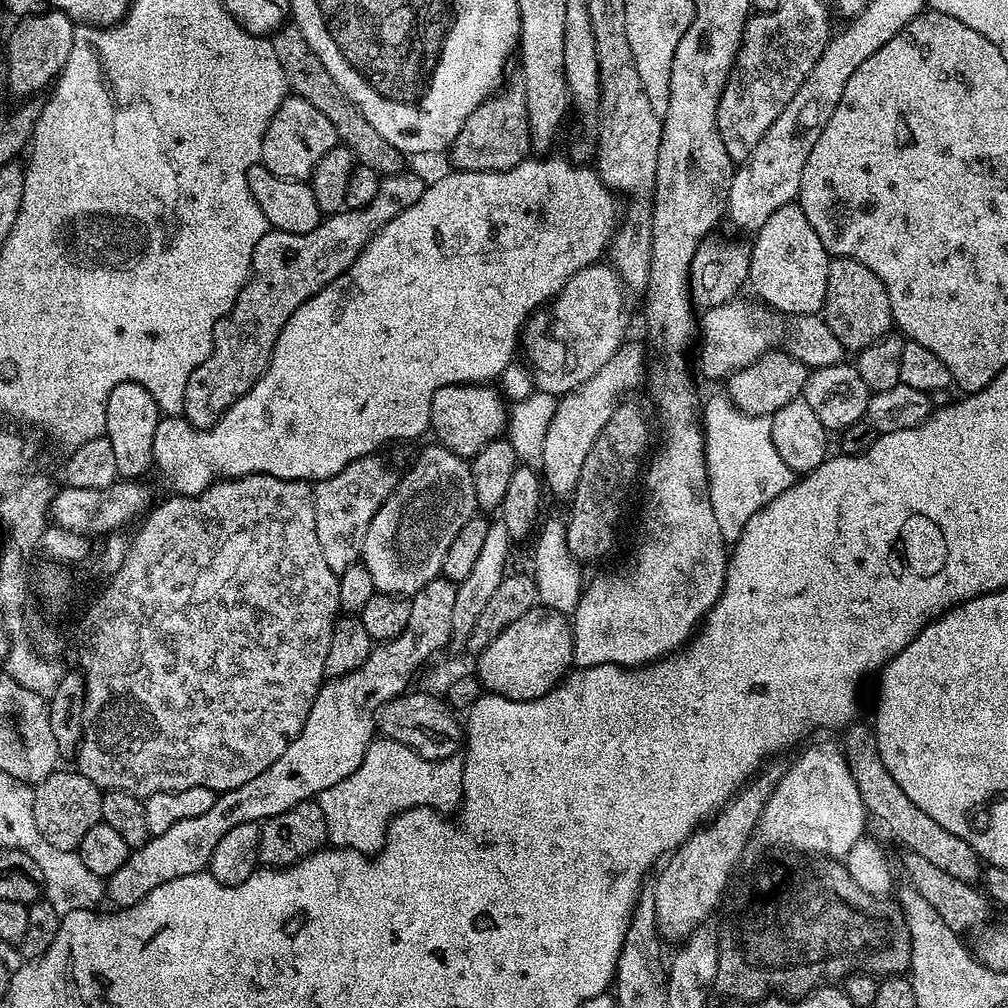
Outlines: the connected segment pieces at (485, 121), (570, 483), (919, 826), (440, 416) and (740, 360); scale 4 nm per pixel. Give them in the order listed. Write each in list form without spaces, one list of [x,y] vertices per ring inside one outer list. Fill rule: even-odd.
[[[520,86],[506,88],[479,104],[470,118],[466,118],[462,130],[458,130],[450,146],[453,169],[462,172],[505,172],[529,159],[532,142],[524,90]]]
[[[631,340],[620,345],[614,358],[610,358],[610,362],[606,362],[606,366],[602,366],[602,370],[598,370],[598,374],[594,374],[586,382],[577,384],[573,392],[564,392],[556,401],[554,418],[550,418],[550,426],[546,430],[546,442],[542,446],[542,454],[538,461],[547,491],[549,488],[556,496],[565,495],[564,497],[567,497],[575,492],[576,483],[582,474],[582,466],[586,466],[586,454],[590,454],[590,446],[594,446],[598,434],[602,434],[602,426],[606,426],[606,422],[610,422],[614,410],[622,402],[623,396],[620,395],[623,392],[634,391],[644,380],[644,348],[638,341]]]
[[[853,722],[843,729],[842,749],[848,760],[849,768],[857,780],[861,800],[867,811],[873,817],[876,815],[905,844],[903,847],[907,851],[922,854],[922,858],[926,858],[931,864],[938,866],[938,870],[946,870],[946,874],[950,874],[962,882],[972,884],[979,881],[982,876],[982,861],[976,855],[975,850],[966,842],[962,842],[962,838],[958,838],[947,832],[944,827],[938,826],[938,822],[934,822],[934,818],[930,818],[930,814],[918,810],[918,806],[914,806],[914,802],[910,802],[910,798],[906,798],[902,786],[898,786],[898,782],[894,782],[894,778],[890,778],[890,770],[886,770],[886,766],[878,754],[875,731],[869,725],[867,728],[866,725],[860,723]]]
[[[447,384],[446,386],[442,386],[434,394],[434,398],[432,399],[432,405],[430,406],[430,428],[433,433],[436,431],[435,439],[439,441],[439,443],[443,444],[444,447],[451,450],[454,454],[458,454],[465,458],[471,458],[479,454],[490,441],[501,439],[501,437],[505,435],[506,412],[503,407],[500,409],[500,396],[494,389],[492,389],[492,386],[461,386],[458,384]]]
[[[737,298],[717,308],[709,308],[703,313],[698,324],[698,340],[700,336],[700,372],[708,380],[720,380],[744,368],[750,362],[769,350],[775,349],[782,340],[782,324],[763,303],[743,304]]]

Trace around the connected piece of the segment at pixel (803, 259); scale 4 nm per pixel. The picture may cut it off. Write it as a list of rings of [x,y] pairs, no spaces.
[[[793,202],[774,210],[764,225],[756,229],[754,239],[756,241],[750,244],[752,261],[748,278],[750,288],[761,296],[757,297],[769,309],[777,313],[789,312],[792,318],[823,313],[830,257],[799,203]]]

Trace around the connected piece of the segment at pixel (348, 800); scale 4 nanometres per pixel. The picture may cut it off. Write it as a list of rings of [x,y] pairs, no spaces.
[[[376,738],[366,750],[358,770],[342,778],[338,786],[322,790],[318,803],[326,818],[329,845],[376,854],[384,846],[388,824],[396,813],[407,808],[435,808],[441,814],[452,814],[463,799],[463,759],[425,760],[399,740]]]

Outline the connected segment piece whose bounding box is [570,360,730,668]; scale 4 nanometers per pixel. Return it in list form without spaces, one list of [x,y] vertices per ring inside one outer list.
[[[664,360],[660,365],[656,368],[656,377],[652,380],[652,396],[656,399],[656,408],[660,411],[660,420],[664,423],[664,441],[660,444],[660,453],[656,456],[656,461],[649,463],[647,465],[646,471],[642,476],[642,488],[644,484],[644,501],[640,504],[640,537],[636,540],[636,549],[633,550],[632,553],[628,556],[628,561],[625,562],[621,568],[616,568],[613,572],[604,572],[601,576],[596,576],[592,580],[592,585],[585,587],[583,591],[580,593],[580,601],[576,603],[576,611],[571,613],[570,623],[572,626],[572,659],[574,661],[576,668],[589,668],[590,666],[598,666],[599,664],[616,664],[619,668],[642,668],[645,664],[653,664],[656,660],[662,660],[665,656],[672,655],[673,652],[684,647],[685,644],[688,643],[689,640],[692,639],[698,625],[703,621],[704,617],[707,616],[708,611],[715,606],[718,602],[718,598],[722,594],[722,590],[724,589],[724,575],[726,574],[726,570],[728,569],[728,558],[730,555],[729,549],[726,547],[724,549],[724,540],[726,541],[726,534],[720,528],[721,517],[718,517],[714,514],[714,510],[712,509],[712,503],[710,502],[710,498],[708,497],[708,463],[706,462],[706,458],[704,457],[704,430],[702,427],[702,400],[699,400],[696,397],[696,388],[691,384],[690,381],[687,380],[686,377],[683,376],[683,368],[675,364],[672,360]]]

